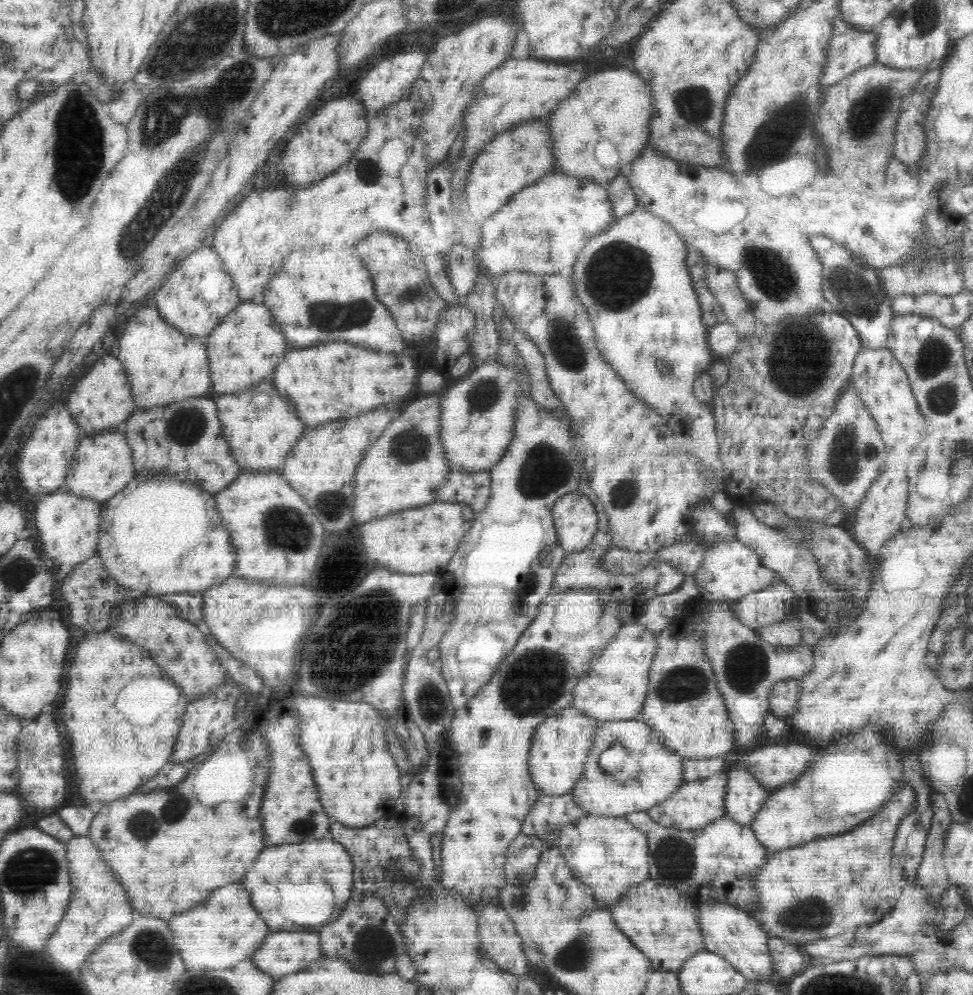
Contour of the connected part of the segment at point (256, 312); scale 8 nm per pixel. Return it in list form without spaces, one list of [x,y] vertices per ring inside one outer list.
[[[258,301],[241,302],[222,324],[214,328],[205,342],[208,363],[210,363],[211,391],[223,395],[249,390],[272,377],[274,369],[289,350],[287,342],[273,321],[270,311]]]

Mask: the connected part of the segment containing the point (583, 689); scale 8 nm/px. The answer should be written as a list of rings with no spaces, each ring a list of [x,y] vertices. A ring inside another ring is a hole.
[[[626,619],[606,648],[589,660],[586,674],[582,674],[573,686],[570,707],[601,723],[639,718],[646,700],[649,668],[657,646],[655,636],[656,633],[638,622],[630,624],[630,619]]]

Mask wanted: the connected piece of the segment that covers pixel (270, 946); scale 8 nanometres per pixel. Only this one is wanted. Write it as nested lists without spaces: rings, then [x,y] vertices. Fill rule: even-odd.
[[[274,932],[260,944],[252,963],[277,979],[306,968],[310,962],[322,962],[320,945],[314,932]]]

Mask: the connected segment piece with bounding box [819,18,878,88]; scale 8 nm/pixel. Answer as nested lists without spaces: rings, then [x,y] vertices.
[[[836,18],[832,23],[831,34],[826,48],[825,65],[819,78],[823,88],[875,62],[878,40],[876,31],[860,32]]]

